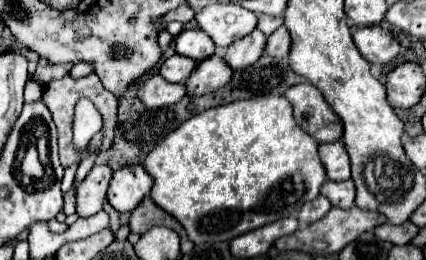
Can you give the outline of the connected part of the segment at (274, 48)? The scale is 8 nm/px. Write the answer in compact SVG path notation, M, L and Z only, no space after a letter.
M281 26L267 38L265 52L269 56L283 58L283 56L289 56L289 50L291 50L291 34L289 34L289 30L285 26Z

